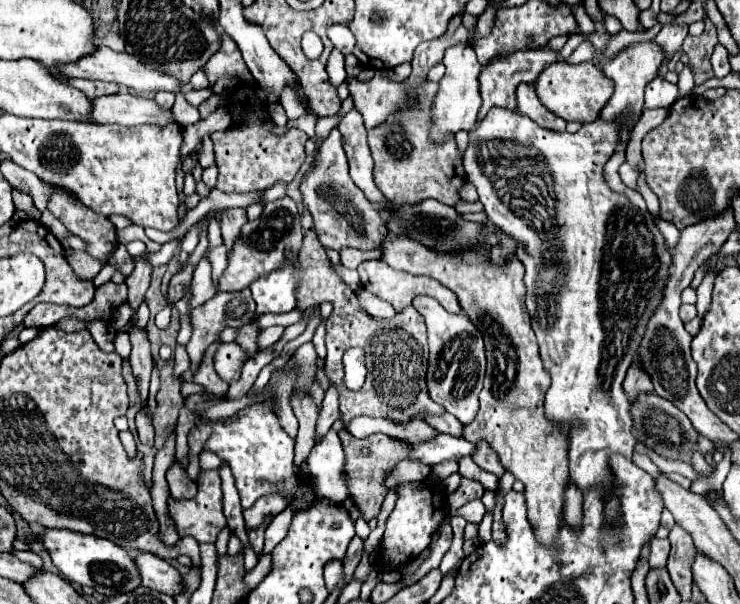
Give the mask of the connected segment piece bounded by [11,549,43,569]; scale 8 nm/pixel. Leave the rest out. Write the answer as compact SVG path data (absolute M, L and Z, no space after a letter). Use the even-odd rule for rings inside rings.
M13 549L11 553L15 557L17 557L20 561L30 563L37 569L41 569L43 567L43 561L41 557L29 550L18 551L18 550Z

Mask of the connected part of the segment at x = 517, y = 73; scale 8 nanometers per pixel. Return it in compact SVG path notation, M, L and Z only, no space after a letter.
M516 50L508 56L498 56L498 58L492 58L482 74L480 74L480 96L482 96L482 108L480 108L480 118L486 116L486 112L492 108L492 106L502 106L502 108L510 108L514 110L516 108L516 86L520 82L526 82L526 84L532 84L538 74L542 72L542 68L548 64L548 62L554 62L558 58L556 52L552 50Z

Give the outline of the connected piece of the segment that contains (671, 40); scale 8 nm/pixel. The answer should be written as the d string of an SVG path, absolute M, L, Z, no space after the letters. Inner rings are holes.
M666 24L666 26L658 32L658 36L656 36L652 42L656 42L658 46L662 46L666 58L672 58L672 56L680 50L680 46L682 46L686 34L688 34L688 26Z

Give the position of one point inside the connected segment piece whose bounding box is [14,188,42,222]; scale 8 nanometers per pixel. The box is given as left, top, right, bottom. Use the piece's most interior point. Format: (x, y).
(23, 200)

